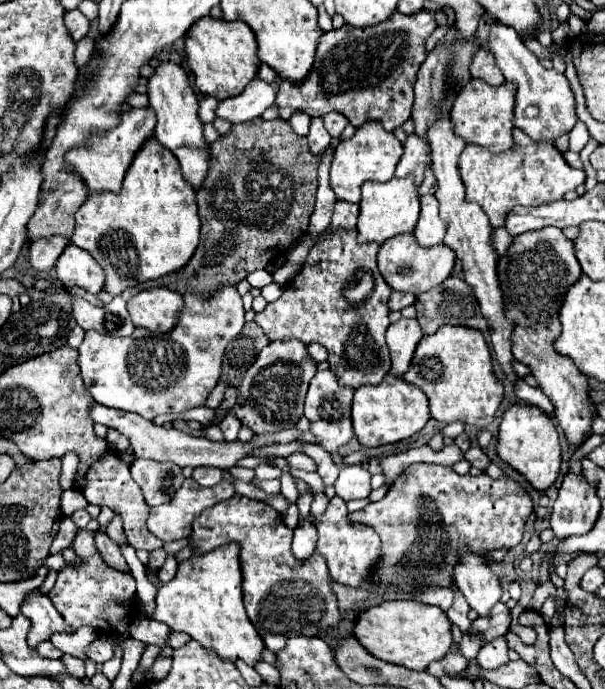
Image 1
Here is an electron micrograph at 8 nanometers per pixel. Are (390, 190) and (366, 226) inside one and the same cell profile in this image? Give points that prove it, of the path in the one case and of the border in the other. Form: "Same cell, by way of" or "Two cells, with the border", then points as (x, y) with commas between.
Same cell, by way of (389, 213)

